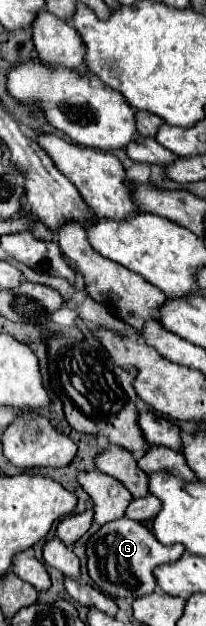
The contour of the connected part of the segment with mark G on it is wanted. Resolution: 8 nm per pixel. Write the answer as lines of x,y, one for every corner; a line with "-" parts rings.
121,518
101,526
101,530
87,542
87,570
99,590
109,594
111,598
141,598
157,588
157,580
153,574
155,568
177,562
183,552
183,544
163,546
155,538
155,534
141,522

